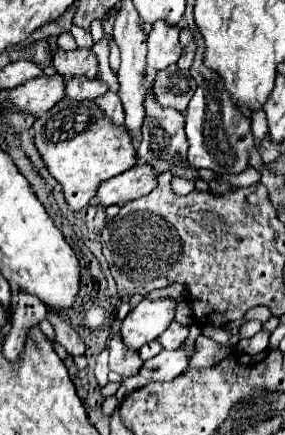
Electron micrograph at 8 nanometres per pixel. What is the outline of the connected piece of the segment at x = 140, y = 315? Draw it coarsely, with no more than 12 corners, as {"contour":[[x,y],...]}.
{"contour":[[142,299],[122,321],[138,351],[174,321],[174,299]]}

